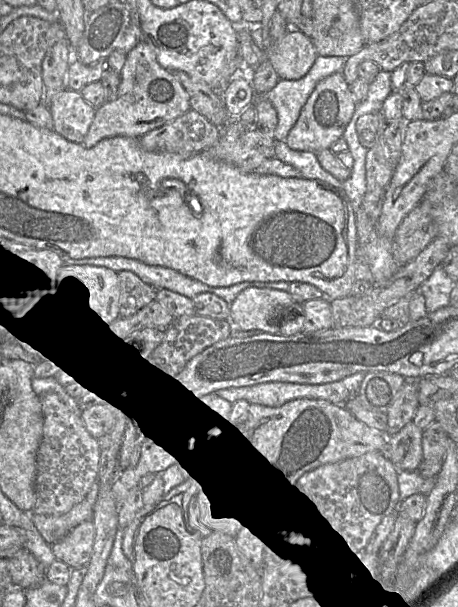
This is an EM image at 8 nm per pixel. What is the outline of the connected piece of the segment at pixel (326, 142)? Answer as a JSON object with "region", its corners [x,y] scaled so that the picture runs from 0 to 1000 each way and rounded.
{"region":[[[727,120],[694,135],[657,180],[655,189],[622,232],[640,247],[692,250],[721,245],[747,227],[751,214],[775,185],[777,166],[747,120]]]}

